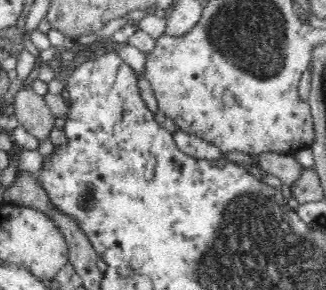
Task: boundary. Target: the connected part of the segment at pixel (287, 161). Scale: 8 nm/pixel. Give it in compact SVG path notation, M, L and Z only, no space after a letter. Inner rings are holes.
M264 152L264 154L253 155L253 157L259 162L259 167L257 167L259 169L255 169L258 174L273 174L289 187L302 176L302 166L293 154Z

